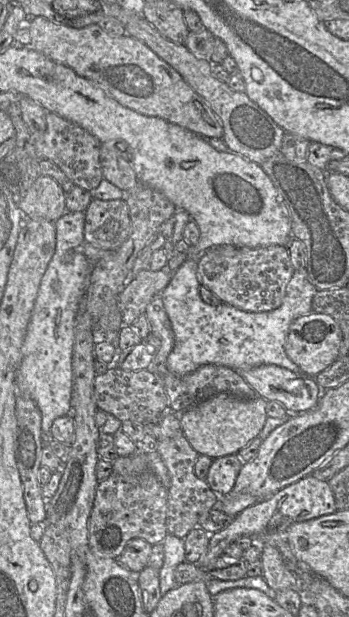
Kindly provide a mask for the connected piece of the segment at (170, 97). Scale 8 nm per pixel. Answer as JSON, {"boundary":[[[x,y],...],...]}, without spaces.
{"boundary":[[[43,16],[29,17],[30,47],[73,69],[121,105],[142,115],[159,117],[203,138],[223,138],[223,126],[207,101],[146,44],[125,34],[110,35],[98,24],[74,28]]]}

